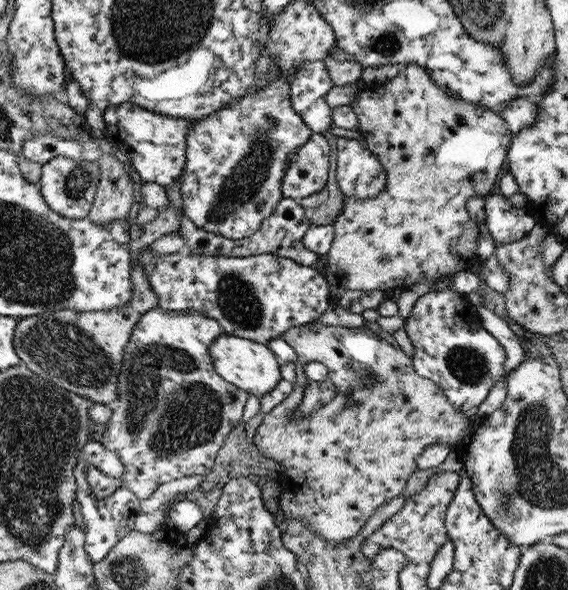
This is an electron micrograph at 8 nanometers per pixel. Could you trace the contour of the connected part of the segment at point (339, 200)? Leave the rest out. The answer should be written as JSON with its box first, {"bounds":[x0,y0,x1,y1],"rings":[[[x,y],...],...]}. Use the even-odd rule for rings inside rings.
{"bounds":[311,127,346,225],"rings":[[[332,127],[324,130],[321,134],[329,142],[329,172],[327,172],[328,182],[326,184],[329,191],[327,201],[323,202],[319,207],[315,208],[315,212],[311,217],[311,224],[323,225],[334,224],[336,218],[340,215],[346,196],[341,192],[337,185],[336,170],[337,170],[337,136],[332,134]]]}

